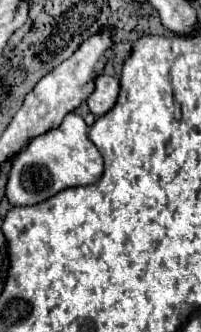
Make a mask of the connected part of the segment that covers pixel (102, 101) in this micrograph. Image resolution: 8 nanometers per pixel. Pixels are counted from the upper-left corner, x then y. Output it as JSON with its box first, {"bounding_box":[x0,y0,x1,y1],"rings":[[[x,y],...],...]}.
{"bounding_box":[86,75,120,117],"rings":[[[100,75],[96,79],[96,89],[88,97],[86,103],[88,103],[90,111],[96,117],[100,117],[100,115],[108,113],[116,105],[118,93],[120,93],[120,81],[116,77],[110,77],[110,75]]]}

